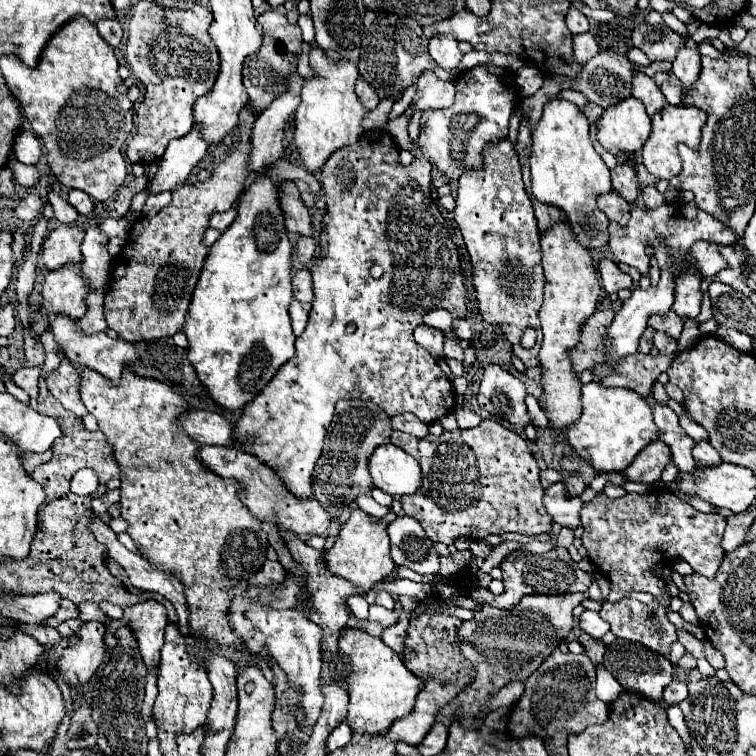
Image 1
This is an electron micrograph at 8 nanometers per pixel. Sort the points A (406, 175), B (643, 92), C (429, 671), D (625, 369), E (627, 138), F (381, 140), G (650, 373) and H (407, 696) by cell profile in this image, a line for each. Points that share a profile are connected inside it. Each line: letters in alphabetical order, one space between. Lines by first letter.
A F
B
C
D G
E
H

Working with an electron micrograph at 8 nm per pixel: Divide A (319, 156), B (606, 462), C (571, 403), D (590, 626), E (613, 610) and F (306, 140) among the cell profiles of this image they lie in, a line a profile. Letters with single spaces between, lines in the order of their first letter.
A F
B
C
D
E

